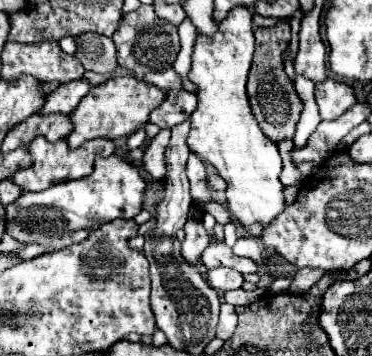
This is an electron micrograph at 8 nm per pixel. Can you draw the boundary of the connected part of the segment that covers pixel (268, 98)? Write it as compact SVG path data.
M277 22L271 28L255 30L255 54L253 54L253 64L249 70L247 96L249 96L251 110L261 126L261 130L273 142L279 142L283 138L293 138L299 114L303 110L303 104L295 92L295 86L283 72L281 52L287 48L289 40L291 40L291 26L287 22Z

